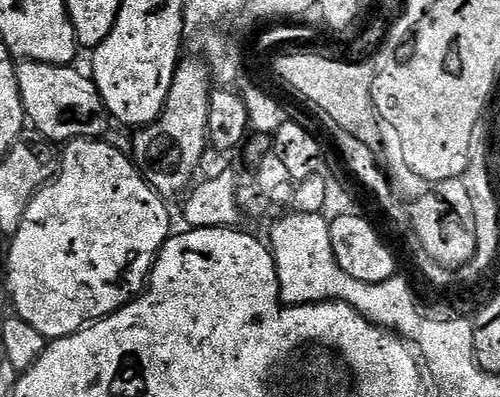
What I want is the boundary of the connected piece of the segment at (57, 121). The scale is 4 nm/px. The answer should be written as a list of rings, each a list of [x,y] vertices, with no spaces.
[[[26,60],[16,65],[16,77],[20,87],[20,97],[24,103],[25,117],[37,133],[53,142],[70,140],[95,140],[103,137],[110,125],[108,111],[104,109],[102,98],[91,75],[82,73],[76,66],[43,64]]]

